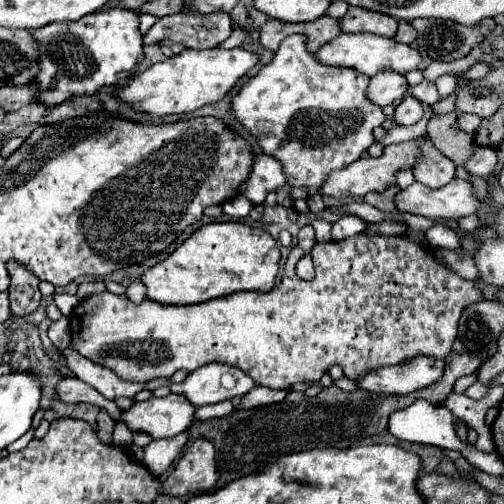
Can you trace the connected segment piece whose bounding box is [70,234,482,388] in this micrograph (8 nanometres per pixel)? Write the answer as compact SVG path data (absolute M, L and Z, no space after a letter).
M356 234L338 242L326 242L326 244L316 244L310 250L312 262L314 262L314 278L312 280L302 280L294 274L294 264L302 258L302 248L292 248L288 260L286 260L286 268L284 268L284 276L280 286L274 286L270 292L262 294L262 292L236 292L232 296L222 296L216 300L208 300L208 302L200 302L200 304L190 304L190 306L164 306L152 300L144 300L140 304L130 302L128 296L114 296L110 292L100 292L100 294L92 294L88 298L84 298L72 312L70 316L70 348L76 350L80 356L92 360L94 364L100 364L104 368L110 368L112 372L116 372L118 378L128 380L128 382L148 382L154 378L168 378L172 376L176 370L186 370L186 372L194 372L196 368L204 366L204 364L212 364L212 362L220 362L220 364L228 364L228 366L238 366L242 372L250 374L260 386L268 386L268 388L288 388L296 382L316 382L320 380L322 372L326 372L332 362L340 364L346 378L358 378L360 374L368 372L368 370L376 370L382 366L390 366L390 364L400 364L406 362L418 354L428 354L428 356L436 356L436 358L446 358L452 350L452 344L456 340L456 328L458 328L458 320L460 314L466 306L480 302L482 300L482 292L476 288L476 282L468 282L462 280L460 276L456 276L452 270L444 268L442 264L438 264L438 260L422 246L414 244L408 238L400 238L400 236L364 236L364 234Z

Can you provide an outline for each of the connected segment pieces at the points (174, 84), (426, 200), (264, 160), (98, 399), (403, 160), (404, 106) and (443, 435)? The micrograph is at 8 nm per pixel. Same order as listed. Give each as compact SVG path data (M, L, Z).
M186 48L180 54L166 58L164 62L152 64L146 72L136 74L126 86L118 88L114 94L120 102L128 104L132 110L154 118L166 114L184 114L222 100L226 92L236 84L236 80L242 78L256 62L258 56L242 48L234 48L234 50Z
M454 178L450 184L436 190L414 182L408 188L396 192L394 206L400 212L424 216L434 222L440 218L460 218L468 214L478 214L480 210L484 210L486 204L478 202L472 196L470 182Z
M256 154L252 162L252 174L240 184L240 194L244 194L254 204L262 204L266 192L286 186L286 176L276 158L266 154Z
M62 378L56 384L56 398L66 404L78 404L78 402L96 404L96 406L104 408L112 418L120 418L120 414L122 414L122 410L112 400L106 400L100 392L96 392L92 386L84 384L78 378Z
M408 140L408 142L400 142L400 144L392 144L384 150L384 156L380 158L360 158L358 162L350 164L348 168L342 170L334 170L332 174L328 174L328 178L324 180L324 186L320 186L320 190L310 190L310 194L320 194L320 196L334 196L334 198L362 198L368 192L384 192L390 184L396 184L396 172L404 166L410 166L416 162L418 156L418 142Z
M408 96L400 106L396 106L394 122L400 126L416 124L418 122L418 110L420 110L420 102L414 96Z
M418 400L408 408L392 412L388 432L404 442L458 450L460 442L454 424L456 416L446 406Z

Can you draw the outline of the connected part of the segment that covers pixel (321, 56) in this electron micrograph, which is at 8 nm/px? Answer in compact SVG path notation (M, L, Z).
M338 34L336 38L332 38L330 42L326 42L318 52L314 52L314 58L326 66L340 66L340 68L354 68L364 76L374 76L378 72L384 70L392 70L392 72L410 72L414 68L420 68L422 56L418 50L406 46L406 44L398 44L394 38L380 38L376 34Z

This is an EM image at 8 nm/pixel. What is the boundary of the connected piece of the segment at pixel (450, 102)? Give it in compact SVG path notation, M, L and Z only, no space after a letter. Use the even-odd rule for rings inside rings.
M454 94L440 100L438 104L432 104L432 114L448 114L452 110L454 110Z

